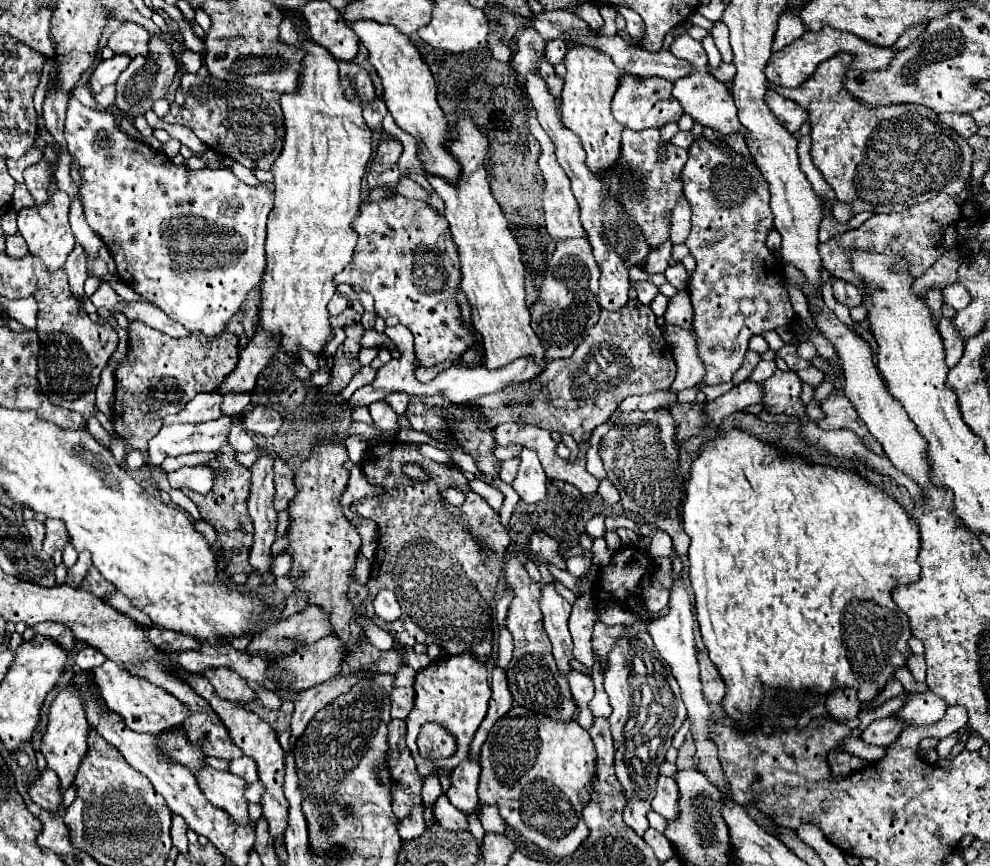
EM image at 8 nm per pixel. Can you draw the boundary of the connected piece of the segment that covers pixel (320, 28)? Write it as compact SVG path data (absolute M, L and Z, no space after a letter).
M310 1L302 7L308 37L330 51L336 61L354 61L358 55L358 35L344 23L340 11L326 1Z

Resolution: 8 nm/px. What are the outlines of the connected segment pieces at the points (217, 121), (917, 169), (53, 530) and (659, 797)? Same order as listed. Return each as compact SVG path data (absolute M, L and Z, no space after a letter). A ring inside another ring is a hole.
M204 63L198 73L184 73L180 85L186 93L186 105L172 105L162 121L190 127L202 143L222 157L236 159L248 169L270 171L284 143L280 93L222 81L210 75Z
M846 53L822 61L822 65L818 65L818 69L794 89L766 83L768 89L780 93L782 97L788 97L790 101L798 103L802 109L808 111L808 123L812 127L810 155L816 169L836 193L836 201L852 205L854 213L892 213L906 211L914 203L924 203L936 197L938 193L960 193L966 187L972 171L972 147L968 145L968 141L944 127L938 121L938 115L934 115L934 111L922 105L888 105L872 109L860 105L844 89L842 83L850 61L850 55Z
M46 519L44 527L46 527L44 551L48 555L52 555L56 549L64 549L66 543L68 543L68 535L66 535L66 529L64 529L62 521L58 521L58 519Z
M660 775L658 777L658 787L656 787L656 797L652 801L652 809L656 813L660 813L668 823L678 819L678 785L676 781L670 777Z

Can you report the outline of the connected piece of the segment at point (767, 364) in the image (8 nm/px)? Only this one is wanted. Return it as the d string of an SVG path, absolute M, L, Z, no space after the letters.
M760 361L760 363L756 365L756 369L752 371L752 375L750 375L750 381L762 383L762 381L766 381L774 371L776 371L776 363L774 363L774 361Z

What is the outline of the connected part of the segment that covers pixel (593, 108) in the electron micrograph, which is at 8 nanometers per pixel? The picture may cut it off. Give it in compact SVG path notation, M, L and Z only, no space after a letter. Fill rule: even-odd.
M588 45L570 49L566 55L566 67L568 67L568 73L564 77L562 105L560 105L562 121L570 131L574 131L580 137L580 143L586 151L588 169L598 179L602 179L602 175L606 175L616 165L620 157L620 147L622 147L620 133L624 125L620 125L610 111L610 103L618 89L622 71L610 61L610 55Z

